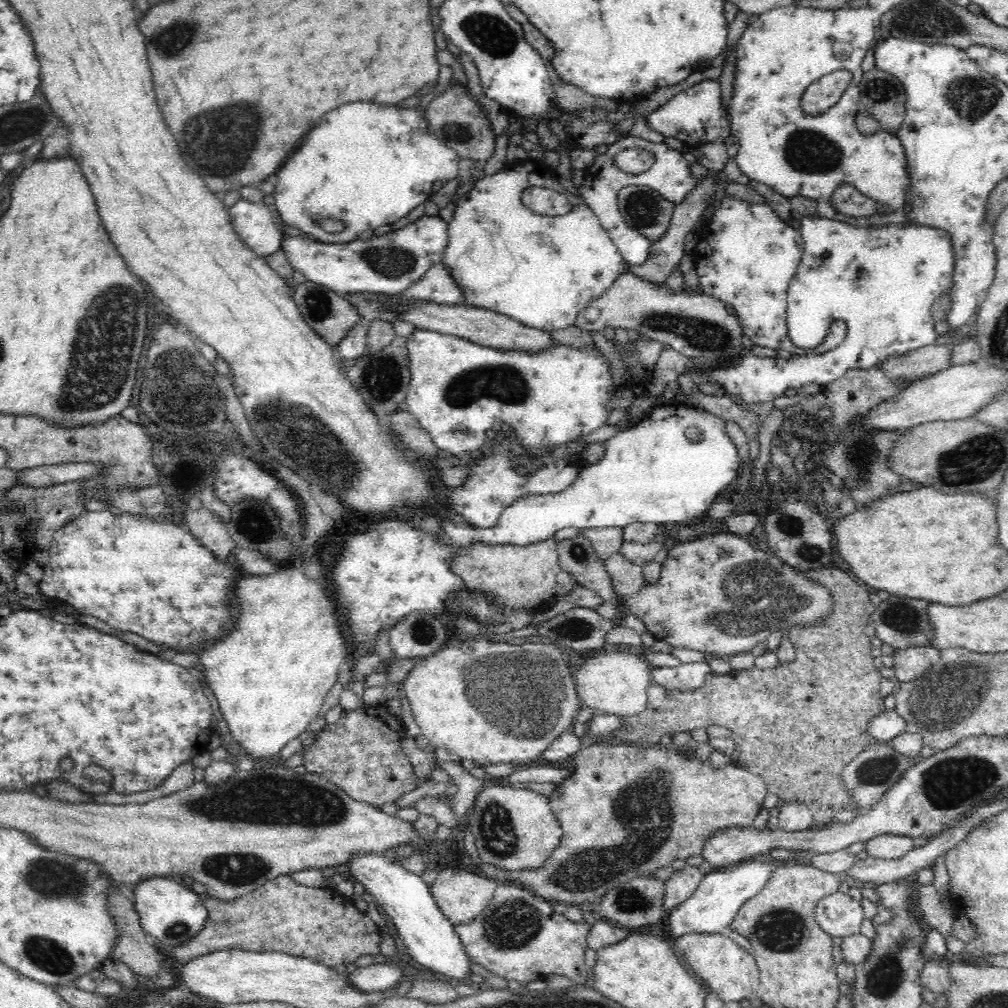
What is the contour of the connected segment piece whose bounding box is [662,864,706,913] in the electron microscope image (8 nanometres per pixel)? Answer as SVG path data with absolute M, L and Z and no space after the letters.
M687 864L682 869L675 871L665 881L663 910L671 913L676 906L680 906L684 900L688 900L696 892L698 884L705 875L700 872L699 867Z

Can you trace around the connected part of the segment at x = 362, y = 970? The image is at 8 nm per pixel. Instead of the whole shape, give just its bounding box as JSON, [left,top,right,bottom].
[348,960,402,995]

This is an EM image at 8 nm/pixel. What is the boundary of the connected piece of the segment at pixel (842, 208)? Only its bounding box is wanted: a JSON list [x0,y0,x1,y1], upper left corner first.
[832,184,892,217]

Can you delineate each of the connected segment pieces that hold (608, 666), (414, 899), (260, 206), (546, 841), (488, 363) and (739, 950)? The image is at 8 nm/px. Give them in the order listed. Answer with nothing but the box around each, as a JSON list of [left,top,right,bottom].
[[573,648,652,717],[345,853,474,978],[229,199,283,257],[470,783,562,871],[403,329,620,464],[674,933,760,1002]]

